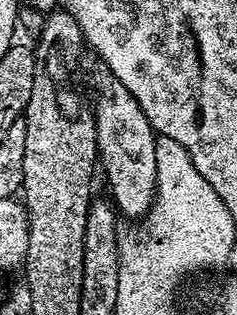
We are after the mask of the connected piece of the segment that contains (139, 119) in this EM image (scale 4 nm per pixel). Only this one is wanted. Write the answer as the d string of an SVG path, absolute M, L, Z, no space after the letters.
M102 70L98 76L98 97L93 97L92 107L96 134L98 135L98 158L100 168L106 171L106 178L110 182L112 203L127 221L134 222L137 218L145 217L154 206L154 196L158 192L158 175L156 174L156 133L148 122L144 110L140 110L140 102L132 98L132 94L121 84L109 70Z

